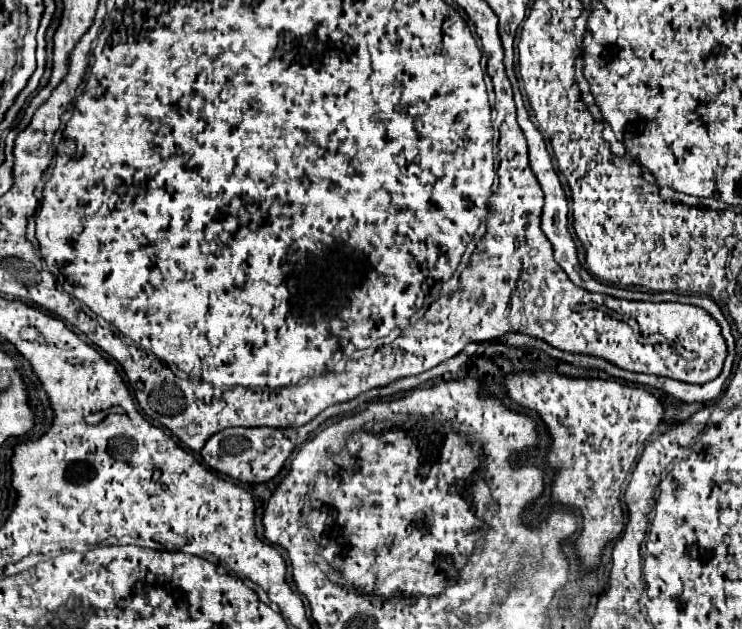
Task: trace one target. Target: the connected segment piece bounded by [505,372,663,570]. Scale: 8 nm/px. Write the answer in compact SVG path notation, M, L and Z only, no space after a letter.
M523 372L523 374L517 374L517 376L507 376L507 378L505 378L505 388L509 390L509 396L511 396L517 404L521 404L521 406L525 406L525 408L537 410L539 416L543 418L543 422L545 422L551 438L553 438L553 446L551 446L551 452L549 452L549 456L547 456L547 462L557 470L557 478L555 478L555 482L553 482L553 500L557 500L559 504L563 504L563 506L567 506L567 508L579 510L579 514L581 514L581 518L583 518L583 530L581 530L581 534L579 534L579 538L577 538L577 552L579 552L579 558L583 560L583 568L585 568L585 570L597 566L603 546L605 546L611 538L617 538L617 536L623 532L623 526L625 526L625 524L623 524L623 508L621 508L621 500L619 500L619 496L621 496L621 486L625 484L627 474L629 474L631 466L635 464L635 460L637 460L637 456L639 456L641 444L649 438L649 434L651 434L651 432L659 426L659 422L661 422L663 408L661 408L659 400L657 400L655 396L651 396L651 394L649 394L647 390L643 390L643 388L627 386L627 384L617 382L617 380L599 380L599 378L595 378L595 380L581 380L581 378L579 378L579 380L577 380L577 378L559 376L559 374L555 374L555 372L535 372L535 374Z

